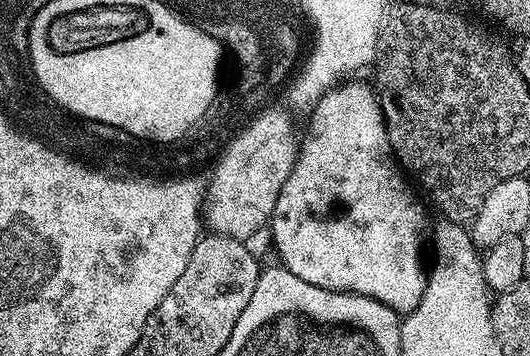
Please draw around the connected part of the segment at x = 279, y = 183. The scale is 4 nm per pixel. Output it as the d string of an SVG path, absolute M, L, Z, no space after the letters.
M279 108L263 112L244 132L239 132L231 140L231 145L223 152L211 184L205 188L205 203L201 213L212 233L228 236L234 240L250 241L250 236L259 227L266 225L277 206L277 198L289 178L295 157L301 147L300 137L295 137L292 113Z

